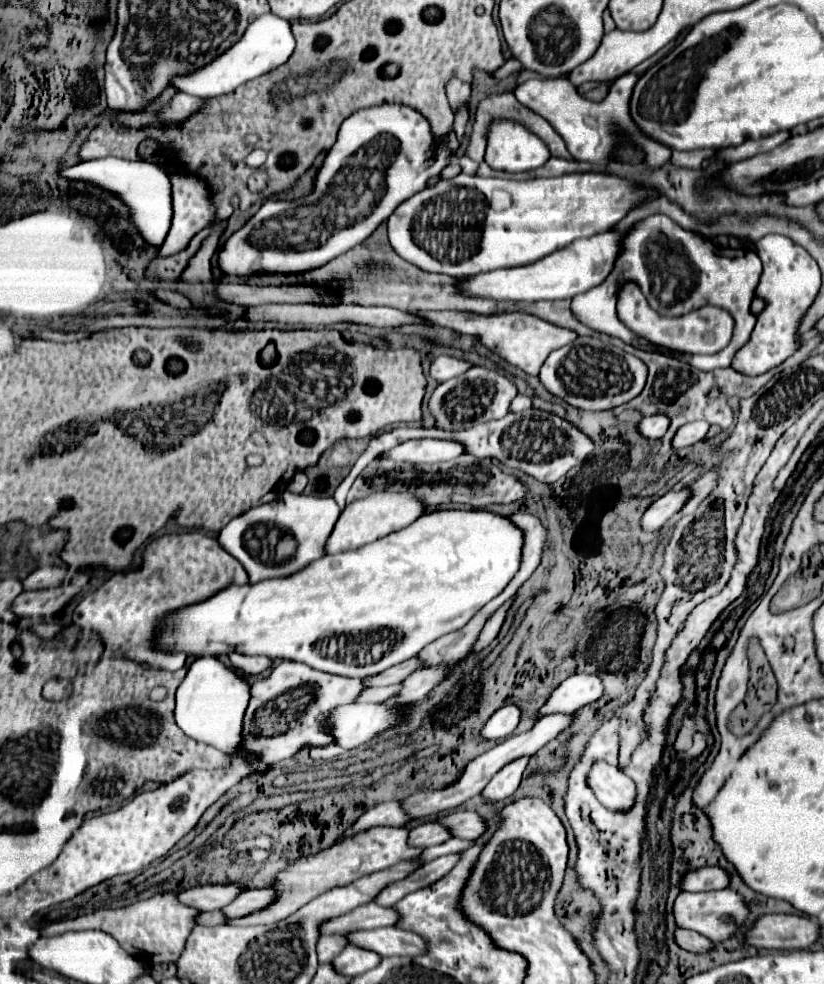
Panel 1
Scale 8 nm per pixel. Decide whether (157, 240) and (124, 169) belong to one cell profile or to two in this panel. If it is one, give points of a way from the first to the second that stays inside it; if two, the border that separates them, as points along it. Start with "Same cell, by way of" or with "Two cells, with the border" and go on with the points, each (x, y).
Same cell, by way of (151, 205)

